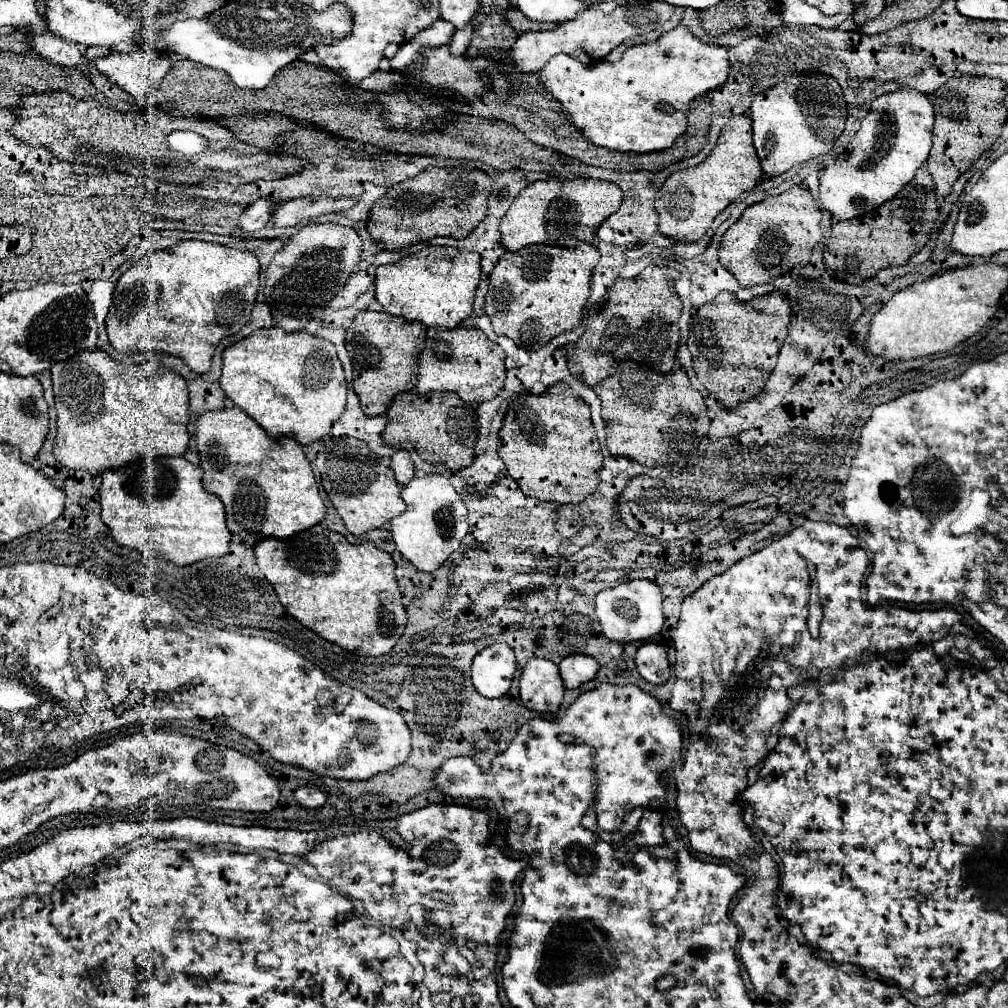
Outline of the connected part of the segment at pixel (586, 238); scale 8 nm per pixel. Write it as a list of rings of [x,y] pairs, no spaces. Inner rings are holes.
[[[573,179],[573,181],[535,181],[527,185],[521,195],[511,203],[507,215],[501,219],[499,233],[501,245],[507,251],[519,251],[527,245],[555,245],[575,247],[575,243],[591,243],[599,225],[619,209],[621,189],[607,181]]]

